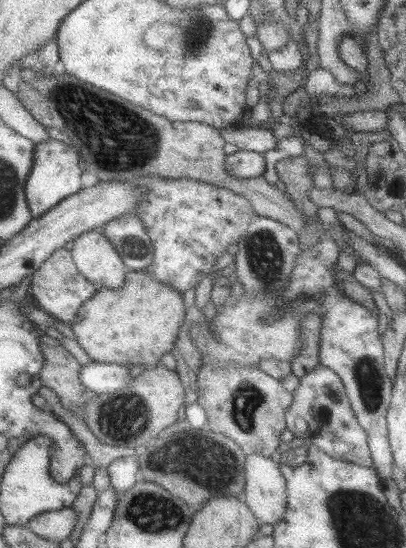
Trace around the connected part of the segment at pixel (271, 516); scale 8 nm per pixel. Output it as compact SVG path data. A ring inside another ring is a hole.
M262 454L249 456L248 503L263 523L275 526L286 517L289 508L289 481L280 464Z

